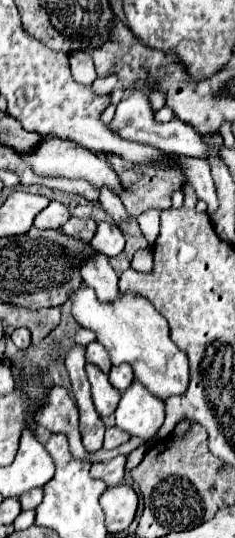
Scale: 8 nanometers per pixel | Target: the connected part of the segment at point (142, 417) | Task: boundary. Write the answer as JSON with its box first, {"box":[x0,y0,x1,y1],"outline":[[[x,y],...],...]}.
{"box":[116,381,164,439],"outline":[[[140,381],[122,393],[116,409],[116,427],[132,437],[152,439],[164,423],[164,401],[154,397]]]}

